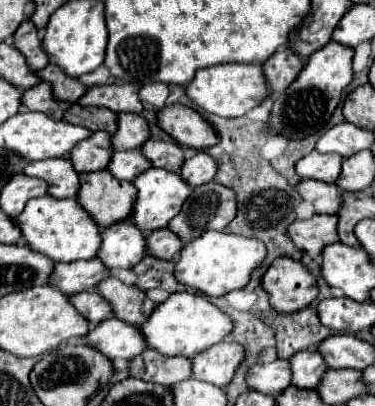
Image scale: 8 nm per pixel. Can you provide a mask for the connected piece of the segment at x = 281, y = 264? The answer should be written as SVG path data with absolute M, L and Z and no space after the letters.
M277 258L267 274L263 276L263 288L269 292L269 302L277 312L297 312L307 308L315 298L317 298L317 280L315 276L299 262L293 258Z

